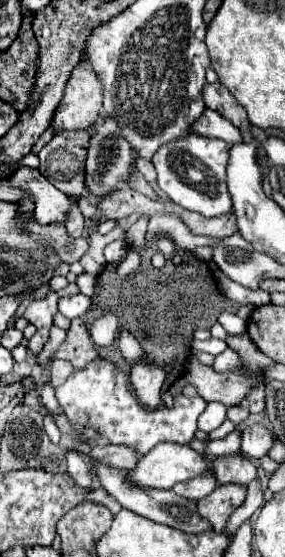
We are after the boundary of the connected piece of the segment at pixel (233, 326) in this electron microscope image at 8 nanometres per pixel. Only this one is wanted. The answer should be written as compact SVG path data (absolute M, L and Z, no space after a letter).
M222 313L218 317L218 321L222 323L222 327L228 331L228 333L242 333L242 329L246 329L246 321L240 319L238 315L234 313Z

